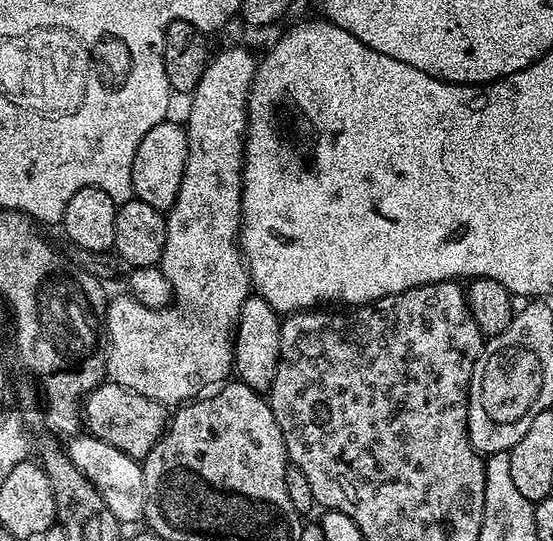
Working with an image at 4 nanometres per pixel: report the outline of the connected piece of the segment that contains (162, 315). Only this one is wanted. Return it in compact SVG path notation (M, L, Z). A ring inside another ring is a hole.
M224 49L217 57L215 54L209 60L208 66L202 71L202 79L198 79L198 87L190 95L192 106L188 109L188 121L186 120L186 128L188 130L186 171L182 175L182 187L178 187L178 199L166 213L168 222L166 235L168 238L166 239L166 247L162 251L162 259L158 266L170 283L174 303L169 305L167 309L151 309L142 303L138 303L131 295L123 295L124 297L116 297L113 301L111 298L106 305L107 380L111 384L126 387L138 395L146 395L146 399L154 399L165 407L179 407L193 399L199 398L205 391L225 384L234 373L234 330L236 321L240 318L244 300L250 296L248 266L244 263L244 254L240 252L240 192L244 190L244 135L248 132L248 96L254 83L257 64L257 54L252 54L248 49Z

